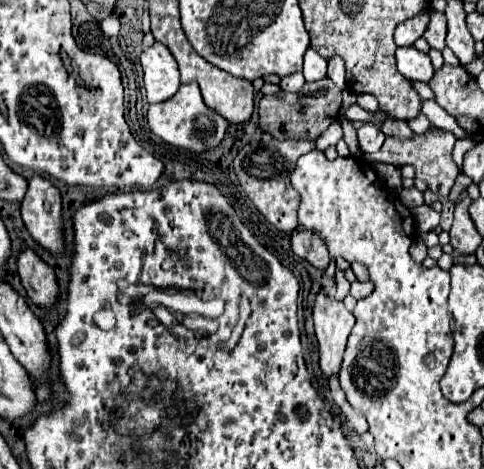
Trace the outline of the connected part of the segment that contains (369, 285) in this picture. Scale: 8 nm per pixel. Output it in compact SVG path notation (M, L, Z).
M367 280L367 282L353 282L351 284L351 296L355 298L355 300L361 300L361 298L365 298L365 296L369 296L373 292L373 282L371 280Z

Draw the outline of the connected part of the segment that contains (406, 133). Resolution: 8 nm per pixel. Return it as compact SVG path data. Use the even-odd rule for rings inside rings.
M391 118L381 126L381 130L385 136L397 136L397 138L411 138L413 136L413 132L409 130L405 120L393 120Z

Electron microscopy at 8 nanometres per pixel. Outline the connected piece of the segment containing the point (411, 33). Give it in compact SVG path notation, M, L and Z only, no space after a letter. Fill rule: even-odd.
M429 10L417 14L415 18L409 18L409 20L401 22L395 30L397 46L413 46L413 42L423 36L423 32L427 28L427 22L429 22Z

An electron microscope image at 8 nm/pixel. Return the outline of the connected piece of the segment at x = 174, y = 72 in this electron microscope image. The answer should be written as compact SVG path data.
M155 42L151 48L143 50L141 54L141 66L143 66L143 82L147 100L151 104L169 100L179 90L179 70L173 54L169 48L161 42Z

